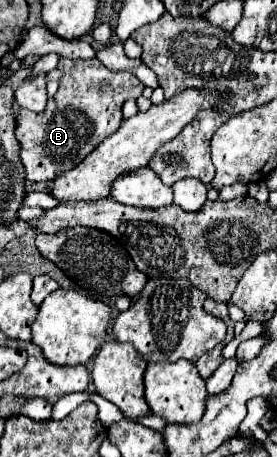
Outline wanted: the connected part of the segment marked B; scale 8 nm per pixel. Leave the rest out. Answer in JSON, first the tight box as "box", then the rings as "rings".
{"box":[17,59,143,183],"rings":[[[61,59],[63,77],[59,91],[47,101],[43,113],[21,109],[17,115],[17,141],[21,145],[21,163],[25,177],[33,183],[49,183],[61,171],[75,167],[85,159],[107,135],[121,127],[121,107],[127,99],[137,99],[143,85],[129,71],[109,71],[99,59]]]}

